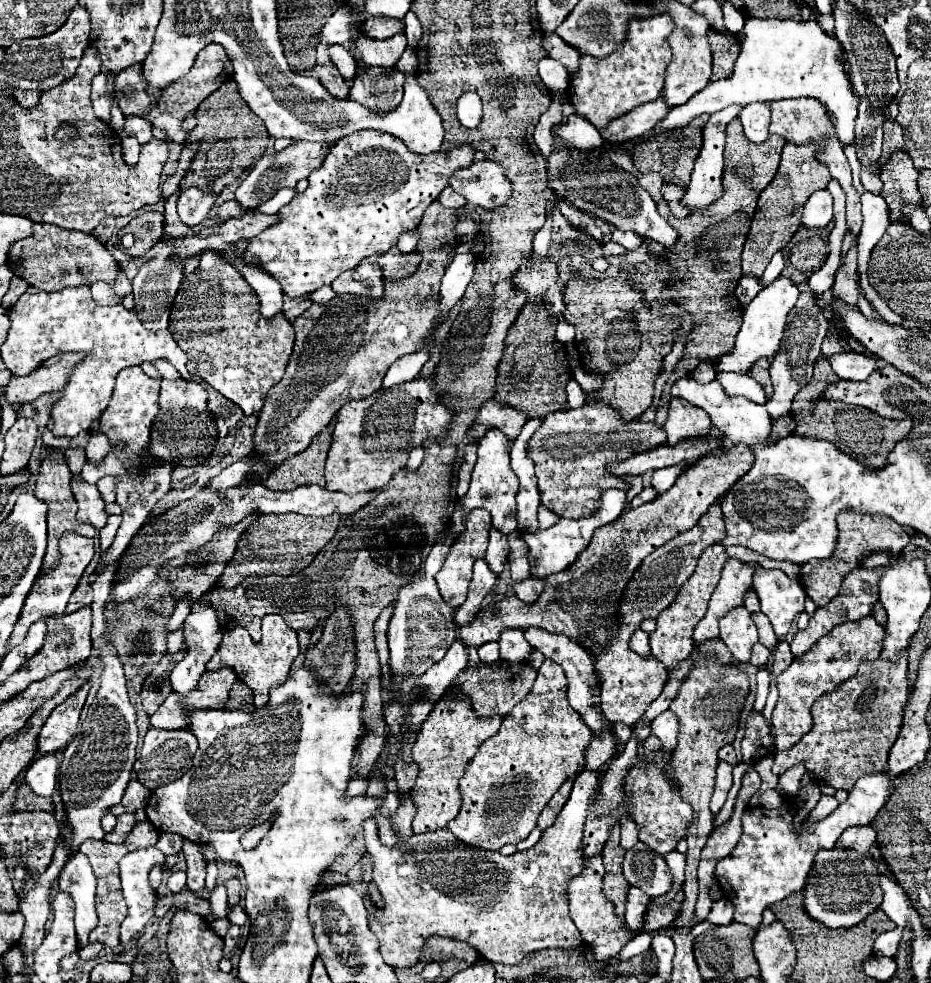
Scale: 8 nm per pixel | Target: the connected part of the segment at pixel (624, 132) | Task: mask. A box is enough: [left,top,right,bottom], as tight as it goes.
[601,95,671,141]

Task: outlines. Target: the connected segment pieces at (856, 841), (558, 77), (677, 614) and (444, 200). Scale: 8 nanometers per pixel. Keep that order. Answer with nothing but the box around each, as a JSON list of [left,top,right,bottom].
[[839,827,875,853],[539,59,569,89],[649,543,729,669],[439,185,467,209]]

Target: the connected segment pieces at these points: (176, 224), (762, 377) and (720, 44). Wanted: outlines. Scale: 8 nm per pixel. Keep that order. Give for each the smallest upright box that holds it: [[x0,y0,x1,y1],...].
[[165,193,191,239],[747,359,773,397],[709,29,739,81]]

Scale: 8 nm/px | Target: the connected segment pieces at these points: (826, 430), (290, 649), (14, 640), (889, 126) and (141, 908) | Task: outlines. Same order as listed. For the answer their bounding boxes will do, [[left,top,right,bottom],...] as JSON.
[[793,355,911,469],[207,615,299,709],[7,533,93,649],[877,119,905,167],[119,847,165,945]]

